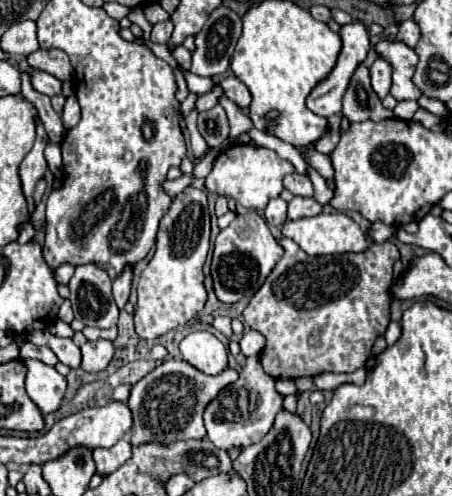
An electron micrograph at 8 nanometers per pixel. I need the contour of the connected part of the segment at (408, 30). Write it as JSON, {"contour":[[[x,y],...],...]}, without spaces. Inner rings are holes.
{"contour":[[[411,19],[403,21],[403,23],[399,25],[399,31],[397,31],[397,37],[395,37],[395,39],[413,49],[413,47],[417,45],[417,41],[419,41],[419,27],[417,27],[417,23],[411,21]]]}

